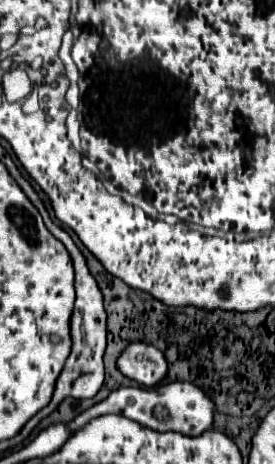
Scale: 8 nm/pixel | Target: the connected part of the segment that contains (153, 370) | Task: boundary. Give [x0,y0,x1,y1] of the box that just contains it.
[118,344,168,386]

